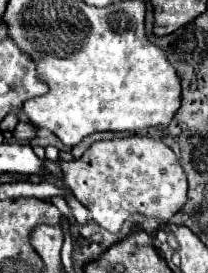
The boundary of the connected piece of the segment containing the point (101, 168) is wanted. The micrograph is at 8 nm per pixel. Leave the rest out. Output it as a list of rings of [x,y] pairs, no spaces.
[[[125,137],[125,139],[111,139],[111,141],[97,141],[93,143],[81,159],[75,161],[61,161],[57,159],[59,167],[61,167],[61,179],[63,183],[71,189],[71,193],[77,197],[77,201],[81,201],[89,213],[93,215],[93,221],[99,223],[101,227],[105,227],[107,231],[119,231],[121,223],[127,219],[129,211],[139,211],[147,217],[155,215],[161,219],[161,223],[167,223],[169,217],[173,213],[177,213],[185,201],[187,201],[187,179],[185,173],[179,165],[179,161],[175,159],[175,155],[171,153],[171,149],[161,143],[155,141],[151,137]]]

